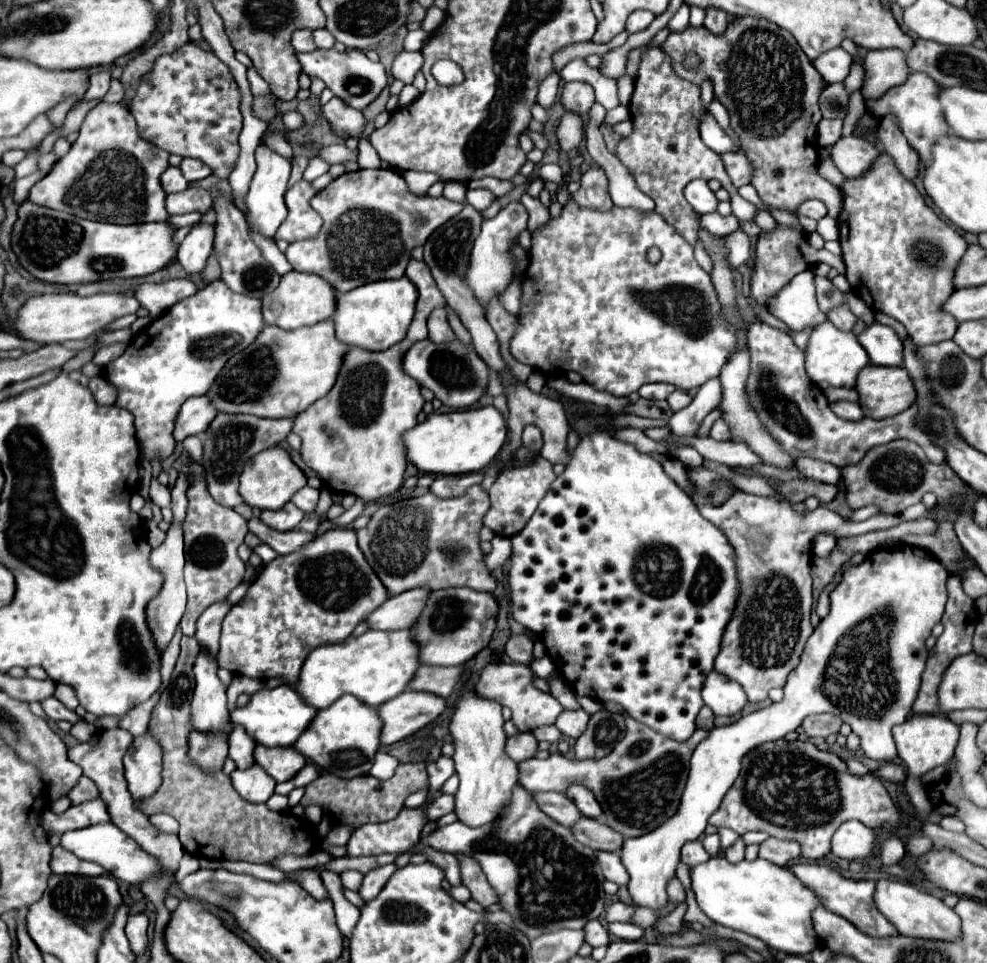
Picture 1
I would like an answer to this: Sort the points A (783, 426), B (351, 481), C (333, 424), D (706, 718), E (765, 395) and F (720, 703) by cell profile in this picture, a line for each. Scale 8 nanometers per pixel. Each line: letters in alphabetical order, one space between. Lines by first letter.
A E
B C
D
F

